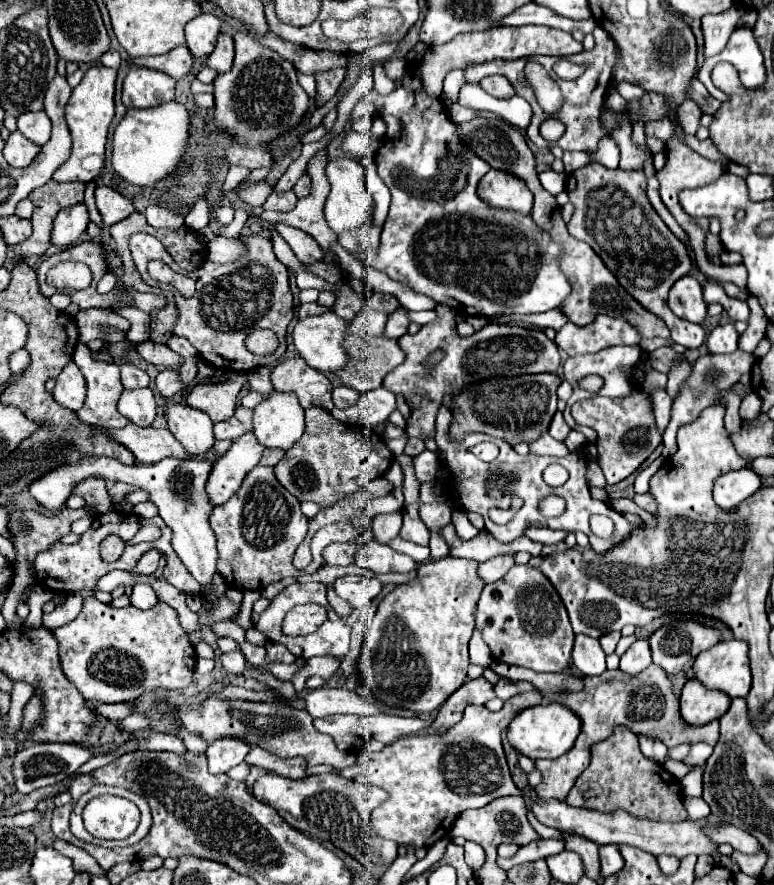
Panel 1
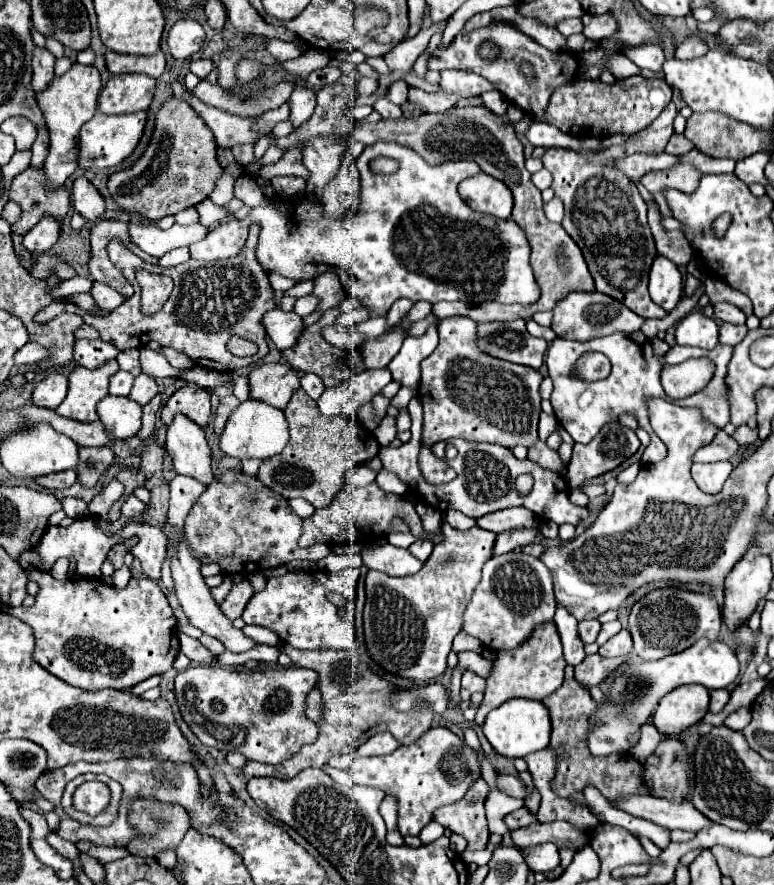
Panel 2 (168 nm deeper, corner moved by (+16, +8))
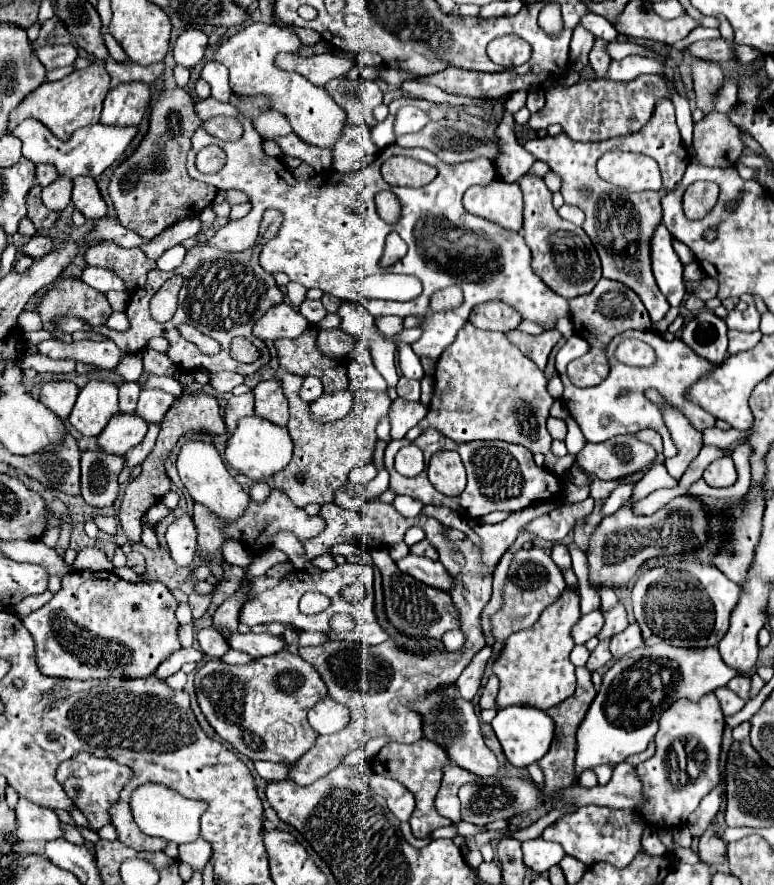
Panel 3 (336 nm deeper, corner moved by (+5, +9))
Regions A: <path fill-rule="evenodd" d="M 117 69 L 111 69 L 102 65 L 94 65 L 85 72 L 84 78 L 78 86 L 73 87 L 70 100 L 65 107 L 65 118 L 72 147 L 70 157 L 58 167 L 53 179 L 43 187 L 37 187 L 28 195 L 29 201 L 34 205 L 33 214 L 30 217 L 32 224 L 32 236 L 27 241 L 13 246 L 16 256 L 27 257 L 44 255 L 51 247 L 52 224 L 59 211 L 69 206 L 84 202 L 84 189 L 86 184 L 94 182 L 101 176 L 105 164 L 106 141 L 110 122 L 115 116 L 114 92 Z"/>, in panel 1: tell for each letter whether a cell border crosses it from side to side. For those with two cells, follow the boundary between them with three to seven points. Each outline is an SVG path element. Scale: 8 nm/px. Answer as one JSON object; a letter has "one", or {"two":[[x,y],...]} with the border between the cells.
{"A":{"two":[[53,177],[56,181],[80,180],[85,184]]}}

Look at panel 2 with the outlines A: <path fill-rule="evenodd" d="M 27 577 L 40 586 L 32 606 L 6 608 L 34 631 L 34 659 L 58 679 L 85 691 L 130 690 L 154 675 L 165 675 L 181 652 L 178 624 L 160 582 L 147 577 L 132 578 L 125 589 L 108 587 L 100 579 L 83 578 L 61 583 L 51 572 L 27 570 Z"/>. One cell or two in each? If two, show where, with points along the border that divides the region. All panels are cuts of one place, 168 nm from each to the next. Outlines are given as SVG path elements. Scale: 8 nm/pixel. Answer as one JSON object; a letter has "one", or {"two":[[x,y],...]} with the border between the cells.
{"A":"one"}

